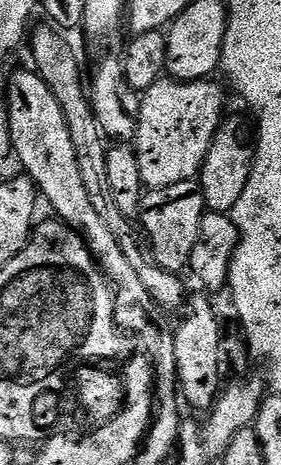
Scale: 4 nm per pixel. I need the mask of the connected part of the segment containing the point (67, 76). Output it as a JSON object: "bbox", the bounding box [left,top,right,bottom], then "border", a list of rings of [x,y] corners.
{"bbox":[28,24,188,311],"border":[[[45,24],[39,29],[37,26],[28,41],[28,49],[30,45],[30,53],[34,56],[32,65],[42,76],[44,83],[48,83],[52,95],[56,95],[56,101],[64,111],[68,131],[72,131],[72,143],[76,146],[76,159],[80,159],[80,175],[84,175],[84,187],[88,187],[92,207],[96,207],[96,211],[108,223],[112,235],[116,235],[120,243],[120,251],[124,251],[128,264],[136,270],[136,275],[140,275],[140,283],[148,287],[154,302],[166,311],[178,308],[181,310],[188,297],[186,285],[181,281],[183,278],[177,273],[170,273],[164,267],[160,267],[150,247],[150,238],[147,237],[145,228],[139,222],[137,225],[134,222],[137,220],[122,213],[120,207],[116,205],[116,199],[112,195],[112,183],[108,183],[108,151],[112,141],[106,136],[94,114],[87,82],[82,82],[82,65],[78,62],[73,47],[62,38],[65,36],[53,24]]]}

